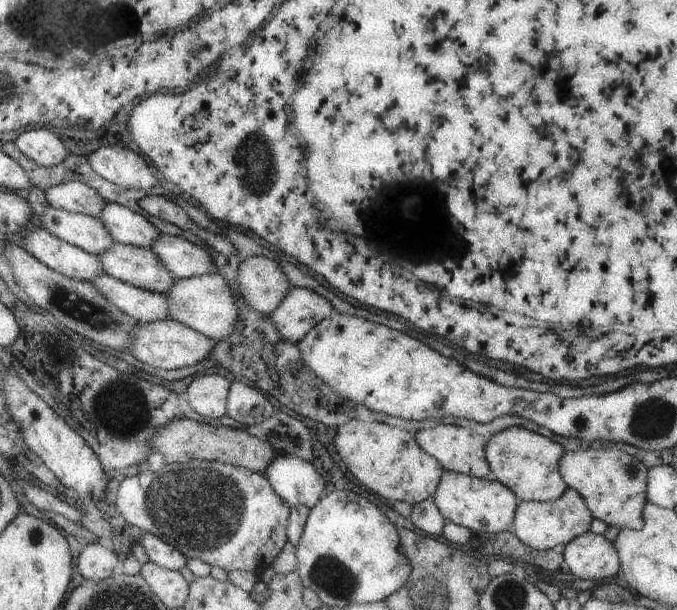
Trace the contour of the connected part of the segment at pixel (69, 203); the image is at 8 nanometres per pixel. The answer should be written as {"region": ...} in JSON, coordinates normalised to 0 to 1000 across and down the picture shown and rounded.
{"region":[[[96,298],[68,311],[68,328],[86,343],[149,357],[161,331],[136,305],[124,298]]]}

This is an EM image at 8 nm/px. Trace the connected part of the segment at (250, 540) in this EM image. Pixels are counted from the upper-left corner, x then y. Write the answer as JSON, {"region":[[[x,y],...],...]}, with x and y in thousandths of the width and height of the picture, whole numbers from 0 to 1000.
{"region":[[[285,752],[275,759],[253,759],[230,772],[195,777],[176,795],[173,836],[191,861],[223,872],[269,903],[276,915],[297,916],[312,928],[323,928],[334,938],[369,934],[386,941],[418,905],[425,882],[425,862],[431,843],[428,823],[418,820],[391,775],[372,772],[323,756]]]}

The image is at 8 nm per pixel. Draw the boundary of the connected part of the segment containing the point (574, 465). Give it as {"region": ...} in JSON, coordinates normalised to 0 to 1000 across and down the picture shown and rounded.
{"region":[[[852,726],[845,738],[833,739],[823,757],[823,770],[832,790],[849,802],[876,849],[883,849],[895,862],[947,869],[950,866],[950,830],[953,816],[953,790],[957,770],[936,748],[917,741],[910,734],[892,736],[869,733]]]}

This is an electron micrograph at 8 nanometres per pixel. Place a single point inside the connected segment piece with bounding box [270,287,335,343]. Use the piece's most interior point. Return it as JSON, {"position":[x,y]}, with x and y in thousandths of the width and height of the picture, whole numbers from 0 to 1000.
{"position":[448,507]}

